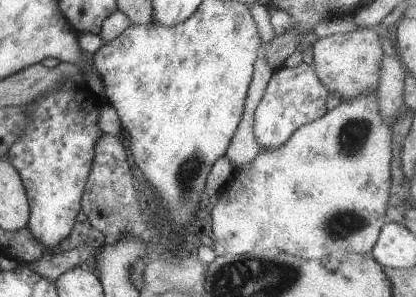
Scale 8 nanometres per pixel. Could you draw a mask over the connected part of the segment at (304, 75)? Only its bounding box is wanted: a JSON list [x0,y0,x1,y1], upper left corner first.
[254,62,330,149]

